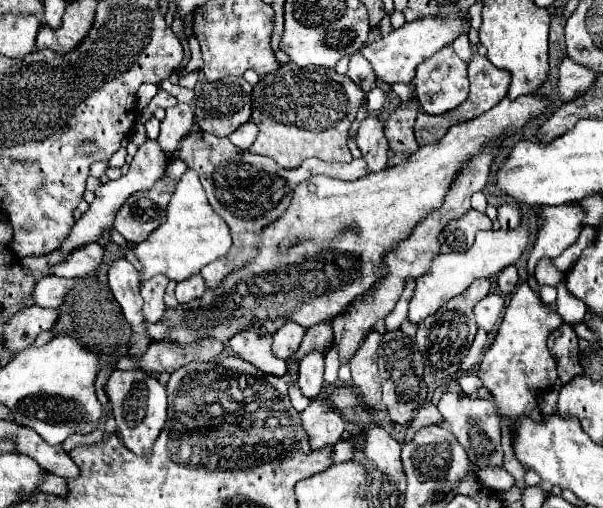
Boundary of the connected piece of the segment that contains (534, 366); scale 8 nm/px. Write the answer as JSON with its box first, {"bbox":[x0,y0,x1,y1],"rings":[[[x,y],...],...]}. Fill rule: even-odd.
{"bbox":[476,284,562,484],"rings":[[[524,284],[518,286],[516,294],[512,296],[510,304],[506,306],[506,314],[502,318],[502,324],[498,328],[498,334],[484,354],[482,362],[476,368],[476,376],[482,380],[484,388],[492,394],[498,414],[500,414],[500,426],[502,426],[502,450],[504,450],[504,466],[506,470],[516,478],[518,484],[524,484],[524,468],[514,456],[514,424],[524,418],[532,416],[532,420],[540,420],[536,398],[540,392],[550,390],[556,386],[558,374],[556,374],[556,362],[548,352],[546,340],[556,326],[562,324],[562,318],[552,314],[538,294]]]}

